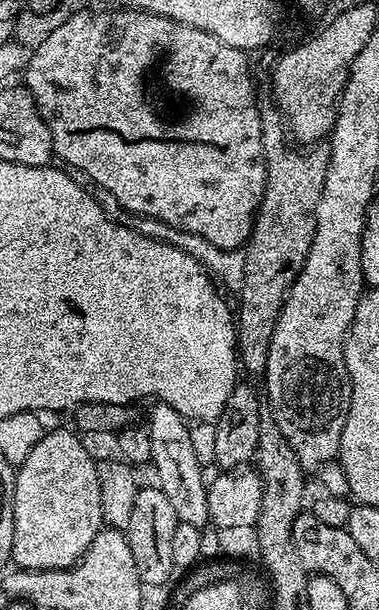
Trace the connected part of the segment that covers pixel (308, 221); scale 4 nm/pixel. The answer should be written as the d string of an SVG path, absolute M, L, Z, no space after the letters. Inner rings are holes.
M260 99L258 105L263 131L262 161L267 165L267 181L259 211L255 214L251 237L242 249L245 278L237 290L239 312L237 308L235 343L242 371L244 368L249 375L262 377L267 371L269 342L273 342L273 330L277 326L287 291L305 266L305 258L313 246L317 202L321 202L331 150L327 146L311 146L306 150L290 148L283 113L270 99Z

